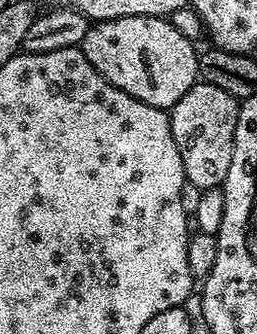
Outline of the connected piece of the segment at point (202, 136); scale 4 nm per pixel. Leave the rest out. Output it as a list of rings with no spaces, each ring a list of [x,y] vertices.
[[[198,82],[170,110],[174,142],[182,158],[184,179],[196,190],[219,188],[230,170],[230,154],[234,154],[234,130],[240,105],[235,96],[218,90],[218,86]]]

